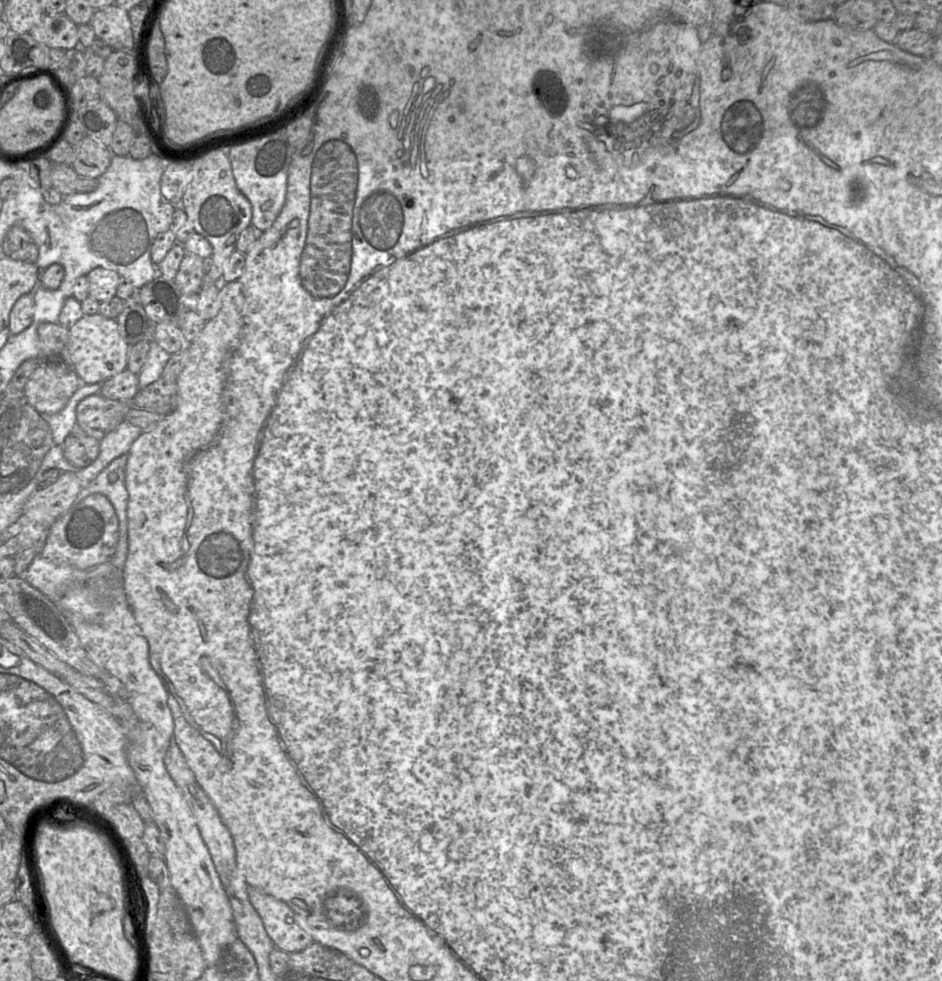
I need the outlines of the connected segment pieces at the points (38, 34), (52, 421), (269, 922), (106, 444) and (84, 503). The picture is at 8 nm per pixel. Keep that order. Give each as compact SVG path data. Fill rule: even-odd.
M65 13L43 15L29 33L47 48L69 50L80 47L78 25Z
M81 384L73 393L65 407L54 414L41 414L49 424L53 434L53 442L56 445L63 445L66 437L71 434L77 426L76 408L87 396L99 393L101 384Z
M249 885L248 896L276 948L290 954L314 942L299 925L295 912L288 904Z
M124 421L115 430L106 432L100 441L98 457L86 468L76 472L82 488L86 488L115 458L128 454L142 429Z
M93 493L75 501L73 506L50 526L40 555L54 562L86 570L110 561L119 540L119 522L109 499Z

